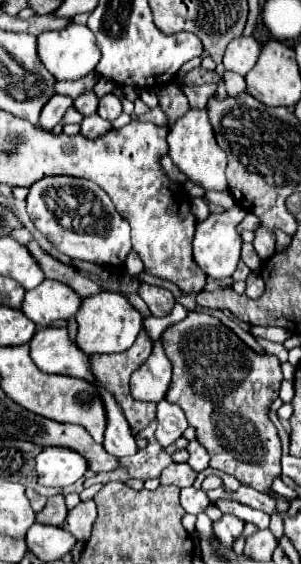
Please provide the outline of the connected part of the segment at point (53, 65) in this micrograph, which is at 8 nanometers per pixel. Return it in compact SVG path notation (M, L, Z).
M71 23L61 31L45 31L37 37L37 55L41 63L47 67L47 71L55 79L65 79L65 81L75 81L79 77L89 75L95 71L95 65L99 63L99 49L95 45L95 35L87 25L77 25Z

